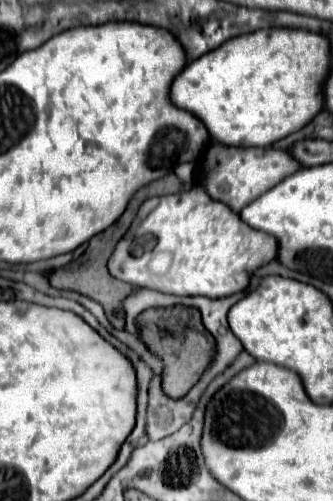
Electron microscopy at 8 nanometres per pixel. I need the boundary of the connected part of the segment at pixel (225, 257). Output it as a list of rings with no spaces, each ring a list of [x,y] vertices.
[[[192,187],[184,193],[144,201],[128,233],[110,257],[110,273],[120,281],[146,289],[158,289],[172,295],[210,295],[212,299],[218,299],[222,295],[244,291],[250,285],[254,271],[278,257],[278,247],[280,245],[274,235],[248,227],[236,211],[214,201],[202,187]]]

